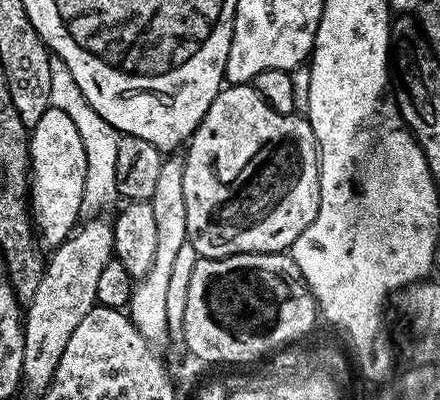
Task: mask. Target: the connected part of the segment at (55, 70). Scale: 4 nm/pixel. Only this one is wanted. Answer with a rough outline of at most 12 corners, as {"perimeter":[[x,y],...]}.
{"perimeter":[[50,57],[50,100],[86,148],[80,213],[118,202],[120,134],[82,96]]}

